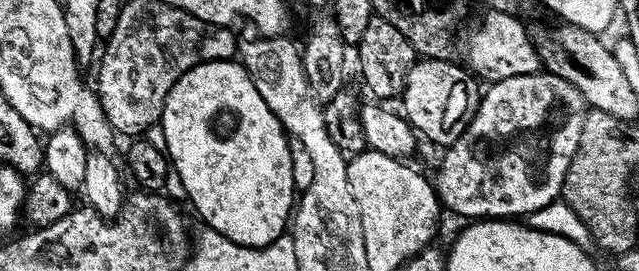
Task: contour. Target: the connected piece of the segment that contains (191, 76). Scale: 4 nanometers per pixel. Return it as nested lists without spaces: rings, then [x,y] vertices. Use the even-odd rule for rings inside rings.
[[[241,61],[202,62],[184,72],[184,76],[172,84],[164,100],[160,125],[163,128],[164,153],[176,175],[176,182],[178,178],[203,223],[241,246],[267,246],[287,233],[296,206],[291,139],[272,108],[268,108],[260,92],[256,92],[256,84],[252,84]],[[217,114],[235,114],[234,131],[227,138],[217,138],[210,127]]]

